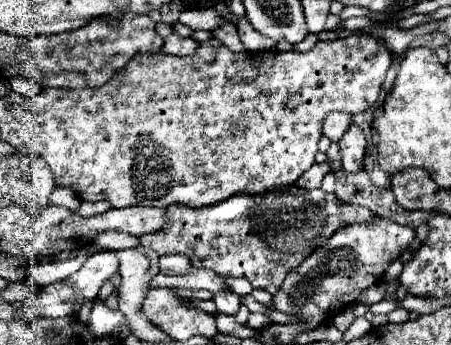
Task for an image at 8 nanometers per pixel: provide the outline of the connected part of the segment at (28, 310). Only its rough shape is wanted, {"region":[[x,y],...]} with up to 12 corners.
{"region":[[116,251],[16,305],[28,319],[78,315],[118,271]]}

